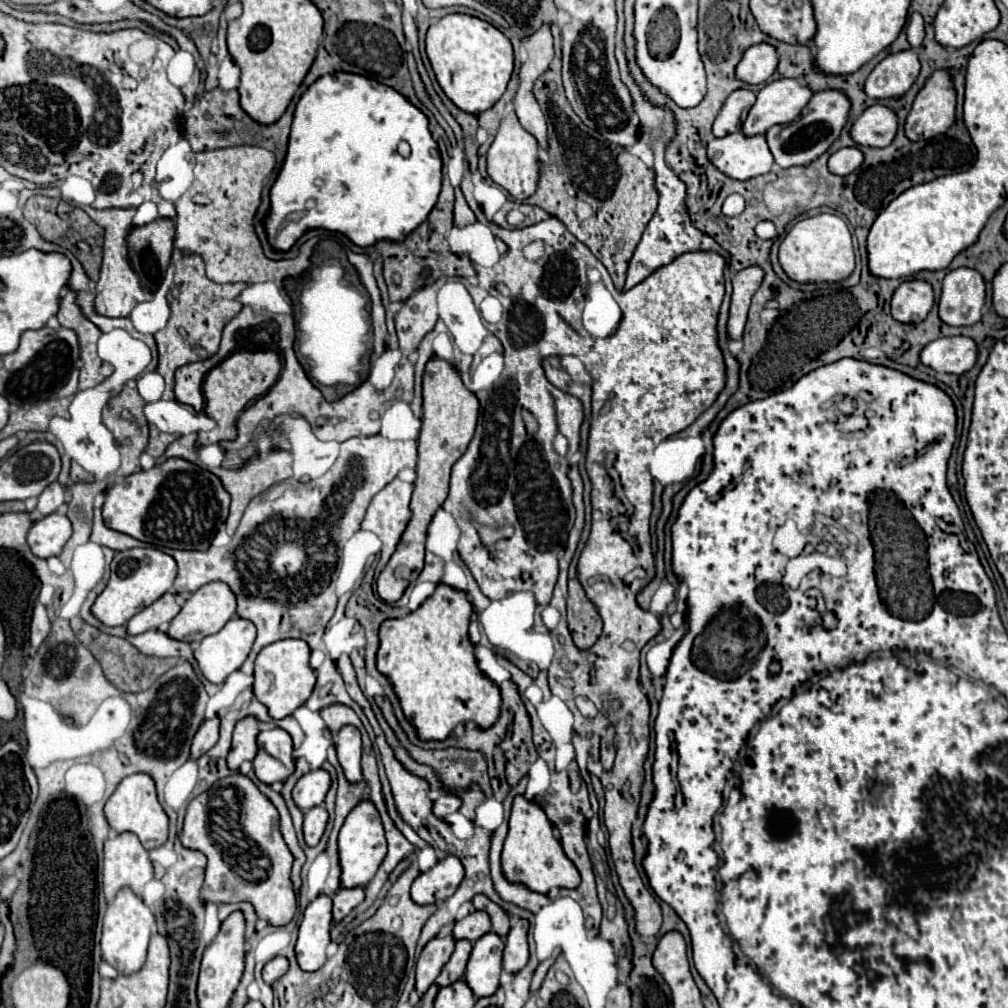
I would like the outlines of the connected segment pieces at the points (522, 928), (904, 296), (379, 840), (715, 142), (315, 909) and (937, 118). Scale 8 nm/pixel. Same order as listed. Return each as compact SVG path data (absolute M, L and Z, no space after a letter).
M513 918L511 924L513 926L511 926L507 940L505 940L503 968L507 972L519 972L529 960L529 942L527 942L529 922L523 918Z
M905 280L893 294L891 316L897 322L921 322L927 318L933 306L933 288L925 280Z
M363 800L349 812L339 832L339 860L343 864L343 880L341 880L343 888L365 886L375 876L385 854L387 854L387 840L379 812L371 800Z
M733 132L723 138L713 138L707 154L721 172L735 180L749 180L773 168L773 156L763 134L747 136L745 132Z
M321 894L303 912L295 954L299 966L307 972L319 970L325 964L325 950L331 942L329 932L333 924L331 908L333 908L331 896Z
M935 70L919 90L905 122L909 140L929 140L947 132L955 122L953 70Z

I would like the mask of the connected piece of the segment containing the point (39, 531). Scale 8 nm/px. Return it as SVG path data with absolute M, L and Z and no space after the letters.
M53 512L31 526L27 542L39 558L49 558L59 556L69 538L71 538L69 518L61 512Z

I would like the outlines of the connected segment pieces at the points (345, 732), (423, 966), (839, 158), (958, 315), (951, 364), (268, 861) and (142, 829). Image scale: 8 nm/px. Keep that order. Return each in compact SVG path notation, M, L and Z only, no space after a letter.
M343 726L335 736L335 748L339 764L345 770L349 782L359 782L361 772L361 734L355 726Z
M453 934L435 936L433 940L427 942L427 946L423 948L423 952L417 960L417 984L415 984L415 988L419 990L419 994L423 994L435 982L439 970L453 954L453 948L455 948Z
M841 148L829 158L829 170L837 176L847 176L863 164L863 152L859 148Z
M973 268L951 270L941 286L939 318L949 326L971 326L981 320L985 284Z
M967 336L939 338L923 348L921 362L937 372L965 374L977 362L977 344Z
M235 772L193 798L185 814L181 842L207 856L207 874L201 890L205 902L249 900L259 918L275 926L291 922L297 912L297 892L291 882L295 858L279 830L277 808L249 776Z
M131 774L127 778L121 780L121 784L117 786L117 790L111 794L111 798L105 804L105 816L109 820L109 826L115 828L117 832L133 832L137 834L137 838L141 840L141 844L147 850L159 848L161 844L167 842L167 834L169 834L169 818L163 810L163 806L157 800L157 790L155 790L155 782L149 774Z

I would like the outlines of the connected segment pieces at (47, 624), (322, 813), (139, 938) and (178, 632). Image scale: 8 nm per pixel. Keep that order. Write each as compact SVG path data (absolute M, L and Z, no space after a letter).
M37 602L35 610L33 610L33 620L31 620L31 644L35 648L41 646L41 642L47 638L51 630L51 618L49 618L49 610Z
M315 806L305 814L303 834L305 834L305 842L309 846L315 846L321 840L323 832L325 832L325 826L327 826L327 818L329 818L329 814L323 806Z
M121 888L115 900L107 906L107 912L103 918L103 938L101 938L103 958L121 974L137 972L145 964L153 924L155 924L155 916L147 908L147 904L131 888Z
M209 582L205 586L201 586L197 592L193 592L187 602L183 604L181 612L173 618L171 628L167 630L167 634L175 640L185 640L185 642L199 642L209 634L219 632L225 622L235 614L237 610L237 598L235 592L229 588L229 584L225 582Z

